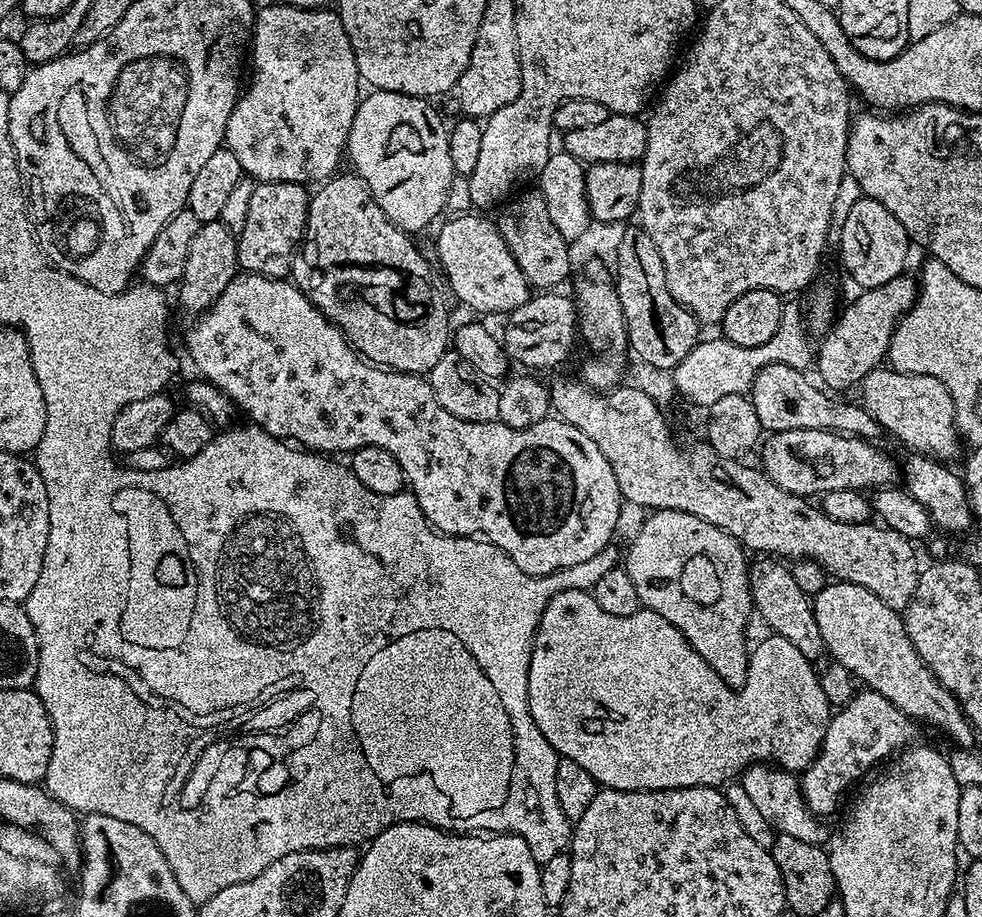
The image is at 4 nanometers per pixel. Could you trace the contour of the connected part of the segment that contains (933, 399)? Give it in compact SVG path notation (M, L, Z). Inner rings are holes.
M881 366L875 368L862 382L864 388L863 407L872 413L872 417L880 423L881 429L885 433L890 432L902 440L913 453L921 456L930 456L933 460L941 462L952 462L952 459L960 452L962 445L962 433L958 427L958 417L956 415L956 404L952 400L950 390L938 378L930 378L922 374L908 374L897 372L891 366Z

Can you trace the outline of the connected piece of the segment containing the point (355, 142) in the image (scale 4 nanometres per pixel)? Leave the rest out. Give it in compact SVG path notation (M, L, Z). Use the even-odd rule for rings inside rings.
M372 90L356 105L354 122L350 126L347 159L352 159L355 175L361 176L372 191L373 198L382 206L386 218L399 228L413 230L437 223L436 215L447 209L447 196L454 175L448 145L449 125L435 103L422 96L411 96L401 92Z

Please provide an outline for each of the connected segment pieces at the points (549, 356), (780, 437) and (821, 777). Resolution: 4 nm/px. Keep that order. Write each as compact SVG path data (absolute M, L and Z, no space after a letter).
M544 290L533 295L522 306L507 313L508 325L502 331L505 352L513 361L525 364L525 369L552 368L572 352L572 343L578 340L578 313L571 295L563 296L560 290Z
M786 430L771 433L767 439L762 444L762 470L775 484L782 486L782 490L795 496L816 498L830 490L887 488L902 476L901 465L896 465L890 453L883 452L879 443L860 436L830 430Z
M871 690L857 691L851 702L841 707L828 721L826 738L820 747L819 755L799 777L800 789L808 809L815 816L828 818L839 806L844 791L855 780L863 781L877 765L895 757L913 743L915 727L917 728L917 725L912 717L894 706L894 702L882 698L882 694Z

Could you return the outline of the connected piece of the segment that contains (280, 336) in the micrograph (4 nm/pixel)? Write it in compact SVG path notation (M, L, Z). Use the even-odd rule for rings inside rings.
M241 271L222 290L222 294L206 311L199 313L188 332L188 356L196 363L196 368L201 377L219 388L233 405L236 404L249 416L255 427L261 428L269 436L277 437L285 442L292 441L308 450L315 450L320 454L351 454L358 451L362 446L378 446L390 450L394 458L404 471L404 479L407 487L420 506L422 514L432 523L437 532L444 532L447 536L475 536L490 541L494 546L501 548L518 565L518 570L530 574L533 578L549 576L558 570L566 570L566 566L578 566L578 562L586 562L586 558L594 558L598 550L609 547L613 543L612 535L616 532L616 523L620 520L620 504L622 497L620 487L614 478L614 470L610 462L598 450L582 430L567 424L559 418L549 418L538 422L534 426L525 428L511 428L495 420L490 422L470 422L450 414L438 402L431 384L423 375L410 372L397 372L395 368L385 368L373 364L364 359L355 348L352 347L347 336L333 324L319 308L313 304L303 288L291 279L277 278L275 276L259 276L256 272Z

